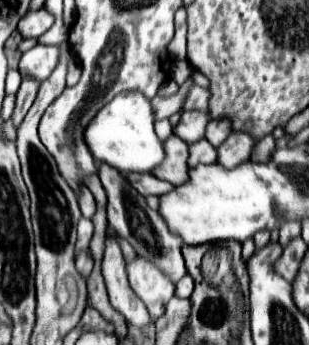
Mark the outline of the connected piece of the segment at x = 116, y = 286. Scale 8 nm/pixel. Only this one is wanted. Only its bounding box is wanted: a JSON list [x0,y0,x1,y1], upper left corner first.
[101,235,151,327]

